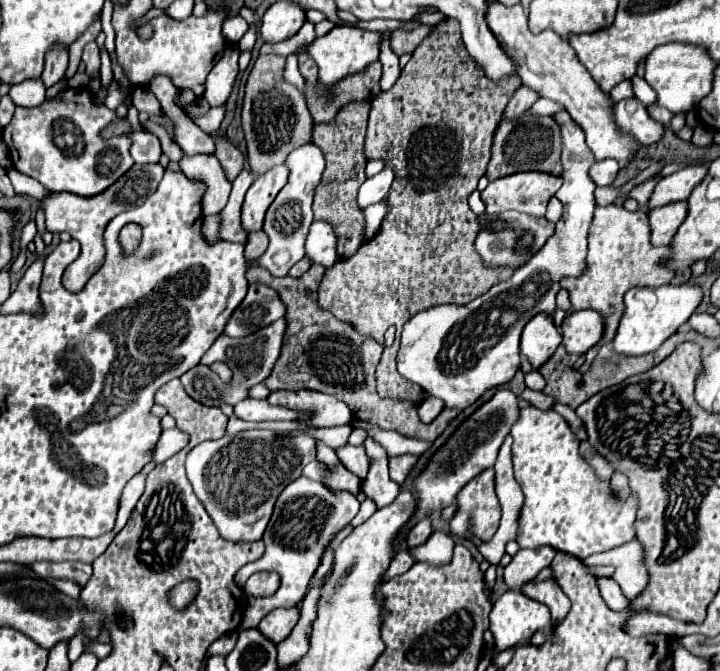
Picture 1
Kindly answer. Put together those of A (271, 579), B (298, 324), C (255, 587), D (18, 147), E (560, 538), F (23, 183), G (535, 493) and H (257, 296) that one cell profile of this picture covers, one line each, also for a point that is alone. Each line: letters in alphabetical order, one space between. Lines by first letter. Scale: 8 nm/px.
A C
B
D
E G
F
H

